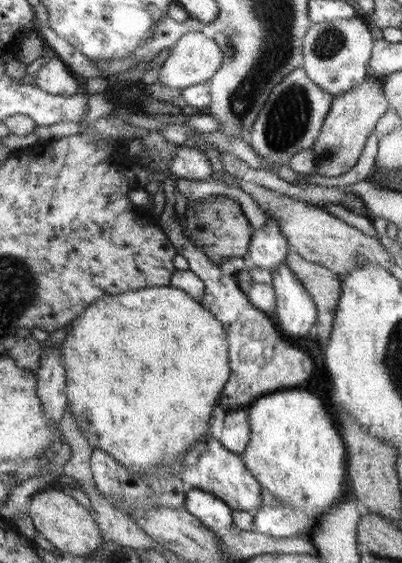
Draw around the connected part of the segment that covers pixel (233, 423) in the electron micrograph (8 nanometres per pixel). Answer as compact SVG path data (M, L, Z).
M236 408L226 412L219 442L233 454L241 454L250 441L250 424L247 411Z

